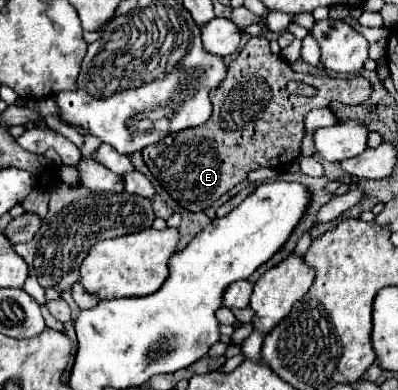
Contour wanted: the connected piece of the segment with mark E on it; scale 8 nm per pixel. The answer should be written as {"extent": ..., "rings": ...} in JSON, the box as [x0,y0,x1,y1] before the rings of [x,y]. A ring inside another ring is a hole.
{"extent":[142,36,372,212],"rings":[[[254,36],[246,42],[246,46],[240,50],[236,60],[228,64],[228,74],[224,82],[212,90],[210,100],[214,106],[214,112],[210,120],[202,126],[188,128],[182,132],[168,134],[164,140],[146,146],[142,150],[142,158],[152,172],[152,176],[160,182],[160,186],[186,210],[190,212],[202,212],[210,208],[222,194],[232,190],[236,184],[246,180],[250,170],[256,168],[280,168],[282,154],[284,154],[284,170],[290,166],[290,162],[296,158],[300,150],[300,142],[304,136],[304,118],[312,108],[324,108],[328,102],[338,100],[344,104],[362,104],[370,98],[372,86],[366,78],[356,76],[350,80],[340,78],[328,78],[328,76],[310,76],[310,74],[298,74],[290,68],[288,62],[280,54],[274,54],[268,46],[268,40],[264,36]],[[290,80],[306,82],[318,88],[318,96],[304,98],[304,96],[290,96],[286,92],[286,84]]]}

